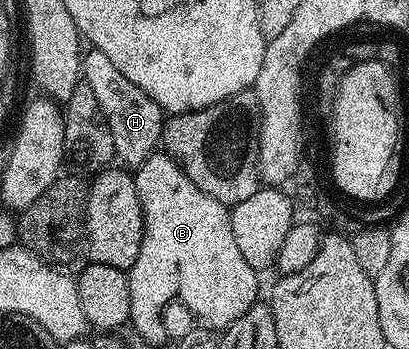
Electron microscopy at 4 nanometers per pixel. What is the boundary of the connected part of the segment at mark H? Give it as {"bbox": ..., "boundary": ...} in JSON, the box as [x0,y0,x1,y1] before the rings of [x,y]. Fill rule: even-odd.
{"bbox":[81,47,165,167],"boundary":[[[94,47],[88,48],[81,61],[81,73],[85,83],[93,87],[97,95],[97,103],[101,103],[105,119],[109,123],[109,131],[113,131],[113,147],[116,158],[124,166],[138,167],[149,159],[149,155],[160,148],[165,124],[165,110],[157,104],[137,83],[129,83],[121,71],[109,60],[105,51]]]}

